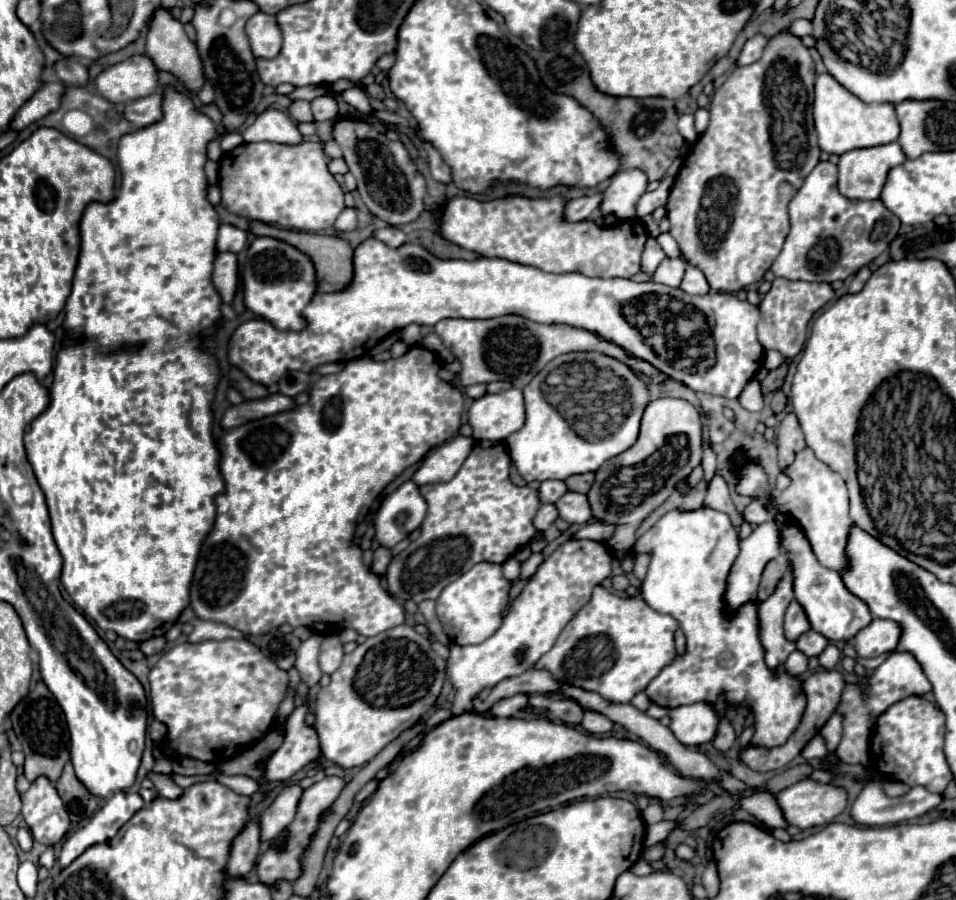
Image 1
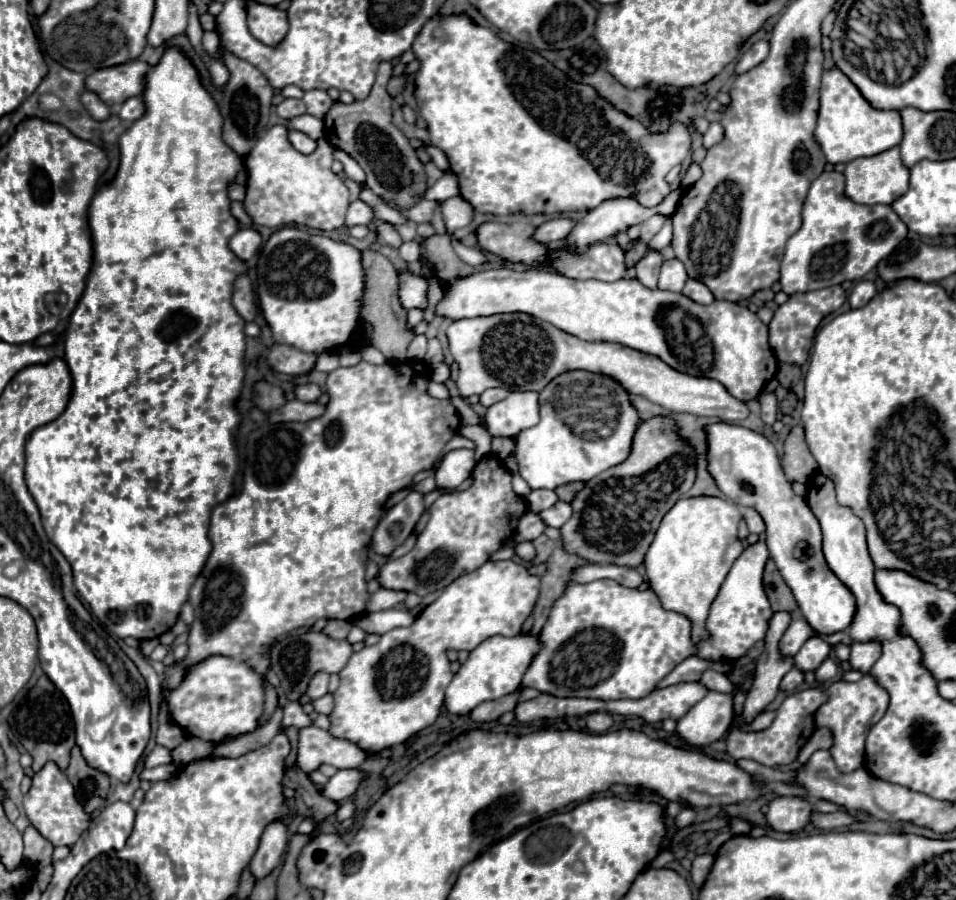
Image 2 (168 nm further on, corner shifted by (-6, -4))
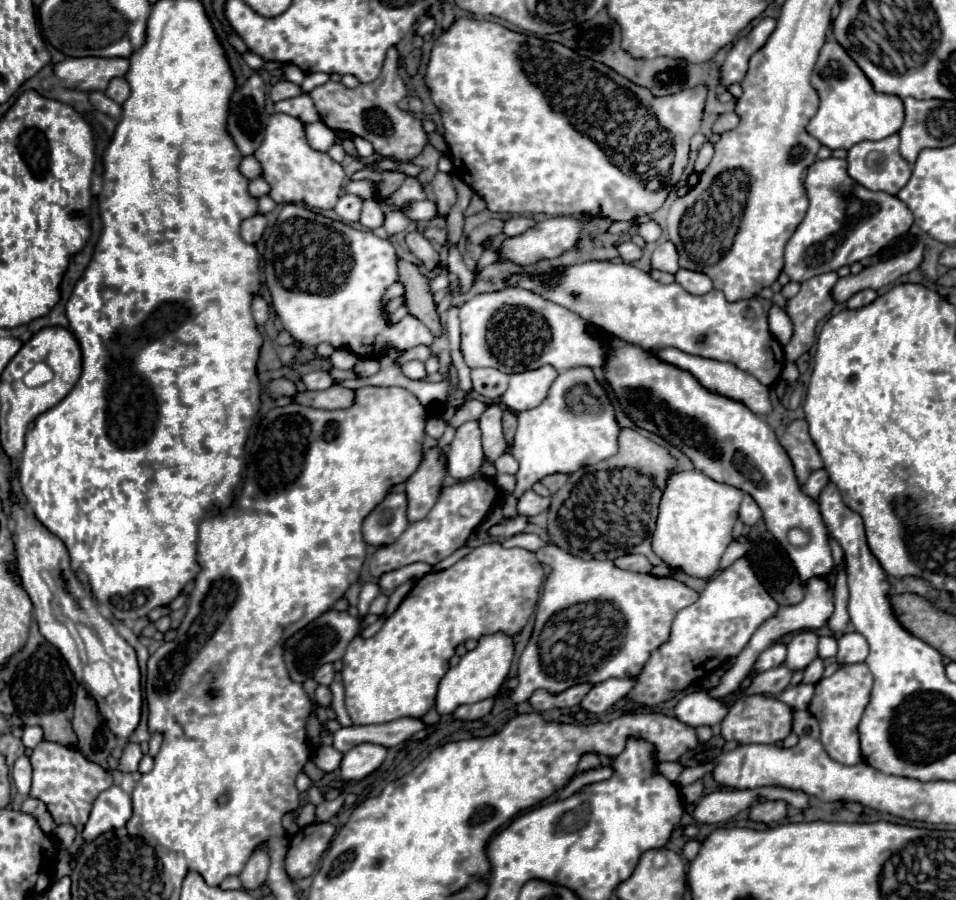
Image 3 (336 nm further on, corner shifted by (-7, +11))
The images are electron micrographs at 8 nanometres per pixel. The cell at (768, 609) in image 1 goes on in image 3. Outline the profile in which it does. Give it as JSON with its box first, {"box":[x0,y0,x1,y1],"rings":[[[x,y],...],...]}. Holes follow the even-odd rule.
{"box":[722,672,794,744],"rings":[[[756,672],[748,674],[748,678],[740,684],[738,696],[736,696],[732,708],[728,708],[728,716],[722,720],[722,736],[724,736],[724,740],[738,740],[740,744],[776,744],[776,742],[782,742],[792,732],[792,718],[794,718],[792,708],[776,702],[770,696],[762,696],[762,694],[748,696],[746,688],[754,680],[754,676],[756,676]]]}

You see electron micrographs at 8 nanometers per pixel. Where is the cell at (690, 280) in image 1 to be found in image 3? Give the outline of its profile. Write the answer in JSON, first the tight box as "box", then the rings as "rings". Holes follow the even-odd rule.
{"box":[676,270,712,294],"rings":[[[678,270],[676,272],[676,282],[688,290],[690,294],[706,294],[712,290],[712,280],[704,276],[702,272],[692,272],[692,270]]]}

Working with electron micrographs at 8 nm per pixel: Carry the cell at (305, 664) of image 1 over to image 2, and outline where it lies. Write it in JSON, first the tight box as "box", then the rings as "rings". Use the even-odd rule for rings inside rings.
{"box":[307,673,329,699],"rings":[[[319,673],[319,675],[315,675],[315,679],[311,679],[307,695],[311,699],[319,699],[319,697],[323,697],[327,693],[327,685],[329,685],[329,675],[327,673]]]}

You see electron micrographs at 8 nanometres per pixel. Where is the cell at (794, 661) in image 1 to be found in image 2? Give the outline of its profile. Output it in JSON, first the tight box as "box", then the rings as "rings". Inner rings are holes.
{"box":[779,669,803,693],"rings":[[[791,669],[783,679],[781,679],[781,685],[779,689],[785,691],[785,693],[793,693],[795,689],[799,689],[803,685],[803,673],[799,669]]]}

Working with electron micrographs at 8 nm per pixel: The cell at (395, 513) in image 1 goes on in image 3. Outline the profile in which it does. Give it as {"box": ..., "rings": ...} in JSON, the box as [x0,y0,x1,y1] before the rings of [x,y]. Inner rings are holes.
{"box":[364,492,408,546],"rings":[[[390,492],[364,520],[364,540],[372,546],[386,546],[406,530],[408,498],[404,492]]]}

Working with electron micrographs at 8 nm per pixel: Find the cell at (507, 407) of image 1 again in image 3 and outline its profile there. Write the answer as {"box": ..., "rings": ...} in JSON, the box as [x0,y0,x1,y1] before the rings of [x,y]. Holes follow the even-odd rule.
{"box":[500,366,558,412],"rings":[[[542,366],[538,370],[512,374],[508,390],[504,392],[504,396],[500,396],[500,404],[504,404],[514,412],[536,408],[546,398],[546,392],[556,376],[558,372],[552,366]]]}

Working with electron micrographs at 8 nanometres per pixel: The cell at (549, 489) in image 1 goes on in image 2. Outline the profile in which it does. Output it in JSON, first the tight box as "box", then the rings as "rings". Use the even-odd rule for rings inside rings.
{"box":[525,489,557,513],"rings":[[[537,489],[537,491],[531,491],[527,497],[525,497],[525,503],[527,503],[527,509],[537,513],[537,511],[543,511],[547,507],[553,507],[557,503],[557,495],[555,491],[551,489]]]}

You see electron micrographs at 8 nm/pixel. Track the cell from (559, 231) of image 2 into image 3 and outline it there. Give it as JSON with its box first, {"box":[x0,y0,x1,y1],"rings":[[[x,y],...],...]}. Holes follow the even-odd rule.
{"box":[504,216,536,236],"rings":[[[518,216],[518,218],[510,218],[504,226],[504,232],[508,236],[518,236],[518,234],[524,234],[528,228],[536,226],[536,220],[534,218],[524,218],[524,216]]]}

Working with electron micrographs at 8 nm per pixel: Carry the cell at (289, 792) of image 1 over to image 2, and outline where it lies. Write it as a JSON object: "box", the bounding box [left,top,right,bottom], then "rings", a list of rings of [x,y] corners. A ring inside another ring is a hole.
{"box":[249,821,287,881],"rings":[[[283,821],[269,823],[263,831],[259,849],[249,865],[249,871],[255,877],[255,881],[261,881],[279,865],[285,847],[287,847],[287,825]]]}

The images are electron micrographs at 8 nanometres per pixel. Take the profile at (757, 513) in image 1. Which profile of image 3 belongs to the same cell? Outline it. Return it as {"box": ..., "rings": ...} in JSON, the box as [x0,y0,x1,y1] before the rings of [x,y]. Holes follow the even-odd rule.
{"box":[740,494,762,526],"rings":[[[744,494],[742,506],[740,506],[740,520],[748,526],[754,526],[760,518],[762,518],[762,510],[758,508],[758,504],[752,500],[752,496]]]}

